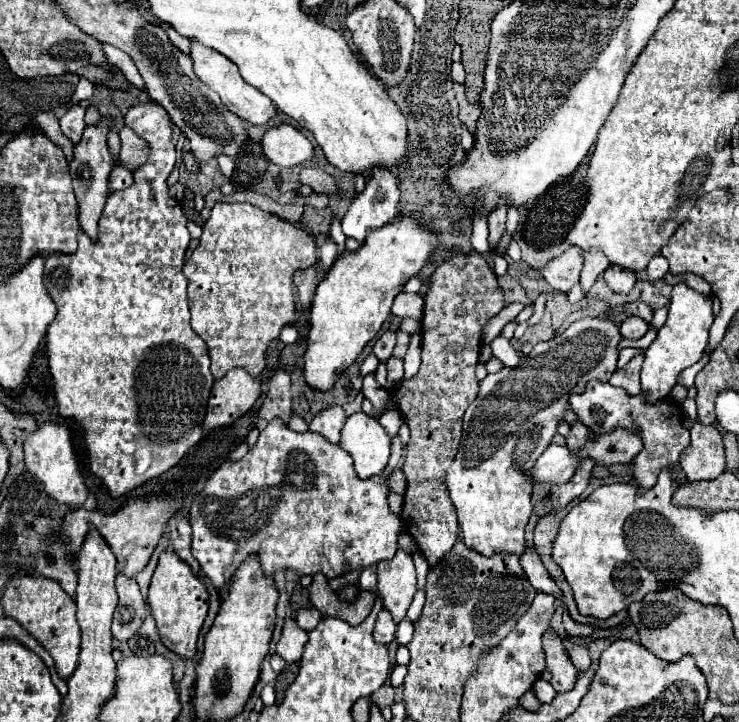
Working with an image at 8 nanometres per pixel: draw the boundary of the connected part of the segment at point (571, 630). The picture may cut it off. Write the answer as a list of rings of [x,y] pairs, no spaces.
[[[563,615],[563,625],[565,625],[567,635],[571,635],[571,637],[589,637],[593,633],[591,625],[579,625],[569,615]]]

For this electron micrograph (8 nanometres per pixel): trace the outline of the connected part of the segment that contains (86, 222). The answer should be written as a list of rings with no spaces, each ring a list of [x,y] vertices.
[[[101,119],[99,125],[95,125],[95,127],[89,125],[83,133],[81,143],[77,143],[77,147],[75,147],[75,157],[69,165],[75,197],[79,203],[79,223],[81,223],[81,229],[91,237],[91,241],[97,239],[97,221],[99,221],[99,215],[111,193],[109,191],[109,173],[115,167],[115,159],[107,147],[107,133],[109,133],[107,119]]]

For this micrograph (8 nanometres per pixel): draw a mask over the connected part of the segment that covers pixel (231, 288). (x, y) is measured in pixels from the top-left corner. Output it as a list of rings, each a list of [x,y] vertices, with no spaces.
[[[215,203],[209,219],[203,225],[199,247],[185,263],[183,273],[189,279],[189,309],[191,327],[207,343],[211,357],[211,373],[215,379],[225,377],[233,367],[249,371],[253,377],[261,375],[267,361],[267,349],[273,339],[279,337],[283,325],[295,319],[297,291],[293,277],[301,269],[309,269],[317,263],[315,237],[301,225],[287,223],[273,213],[265,213],[249,203]]]

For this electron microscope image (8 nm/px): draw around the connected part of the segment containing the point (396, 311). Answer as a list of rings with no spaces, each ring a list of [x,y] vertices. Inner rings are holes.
[[[399,293],[391,307],[391,315],[395,317],[423,317],[423,299],[417,293]]]

